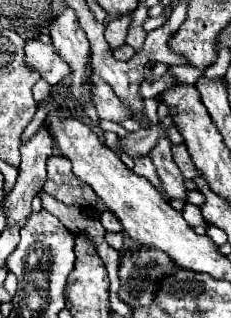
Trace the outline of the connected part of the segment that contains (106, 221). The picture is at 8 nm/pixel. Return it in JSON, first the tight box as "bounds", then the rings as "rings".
{"bounds":[101,210,121,232],"rings":[[[105,210],[105,212],[101,212],[101,224],[105,226],[105,230],[109,230],[109,232],[121,232],[121,226],[119,226],[119,222],[117,222],[117,218],[109,212],[109,210]]]}

